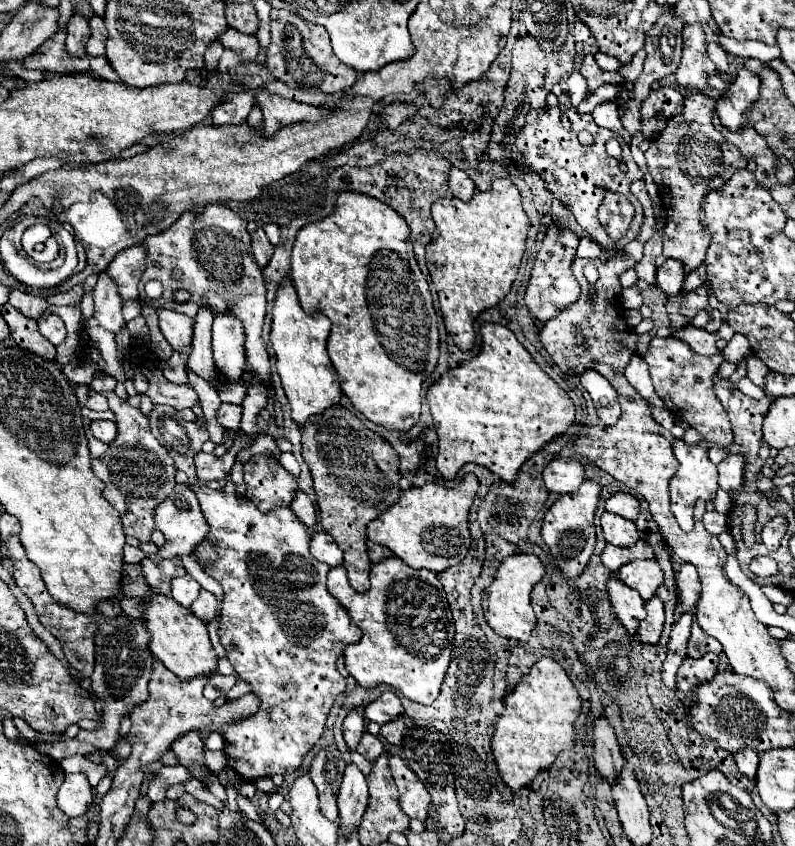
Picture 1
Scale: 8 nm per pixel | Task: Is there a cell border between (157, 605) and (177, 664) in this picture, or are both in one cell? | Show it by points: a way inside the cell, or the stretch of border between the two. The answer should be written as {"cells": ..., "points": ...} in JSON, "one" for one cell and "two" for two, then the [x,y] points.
{"cells":"one","points":[[181,647]]}

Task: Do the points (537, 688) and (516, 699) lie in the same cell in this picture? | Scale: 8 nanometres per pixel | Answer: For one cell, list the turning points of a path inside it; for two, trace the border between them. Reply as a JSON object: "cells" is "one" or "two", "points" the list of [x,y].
{"cells":"one","points":[[532,695]]}

